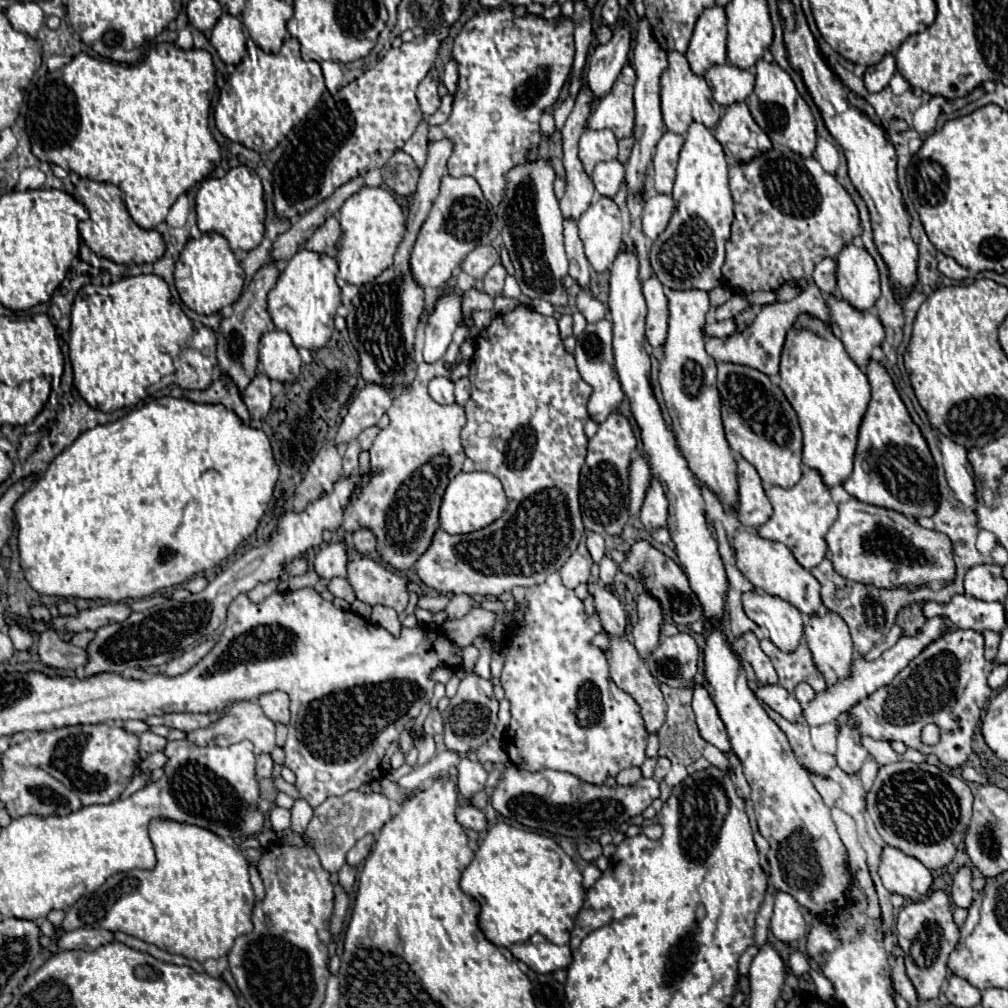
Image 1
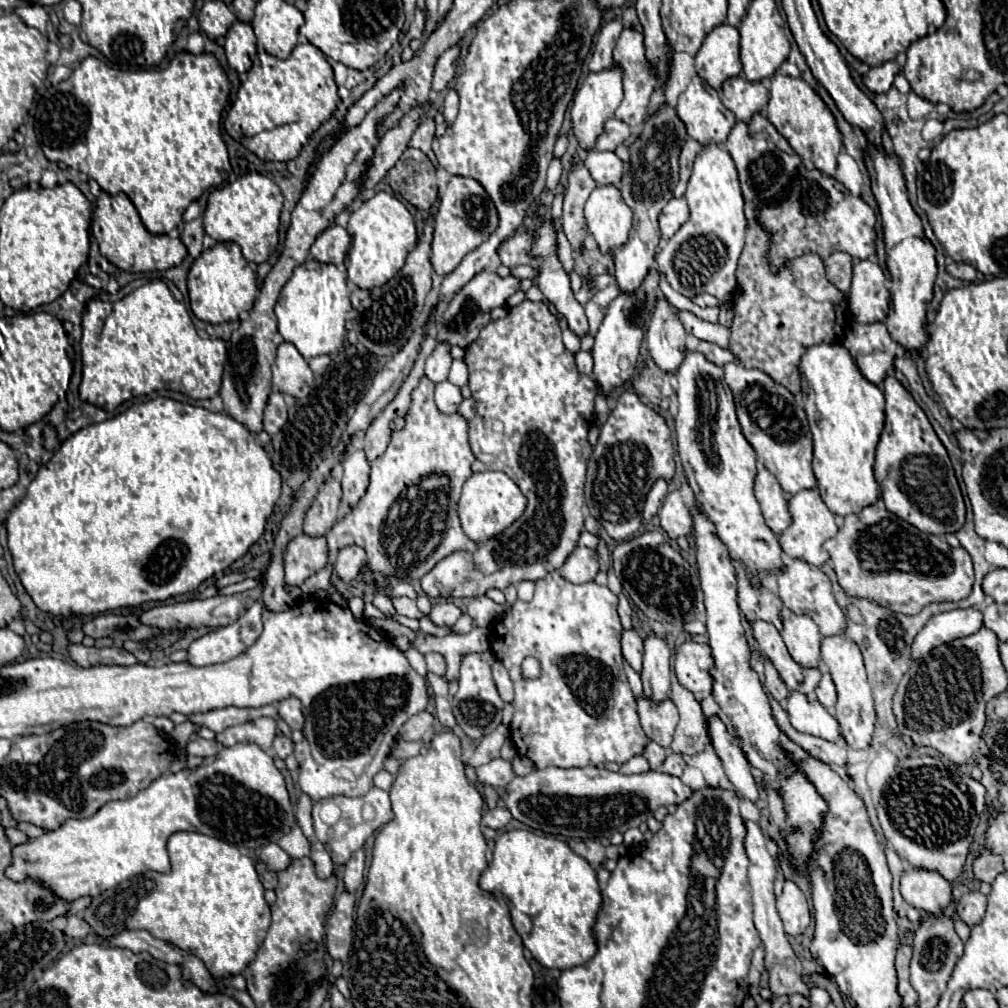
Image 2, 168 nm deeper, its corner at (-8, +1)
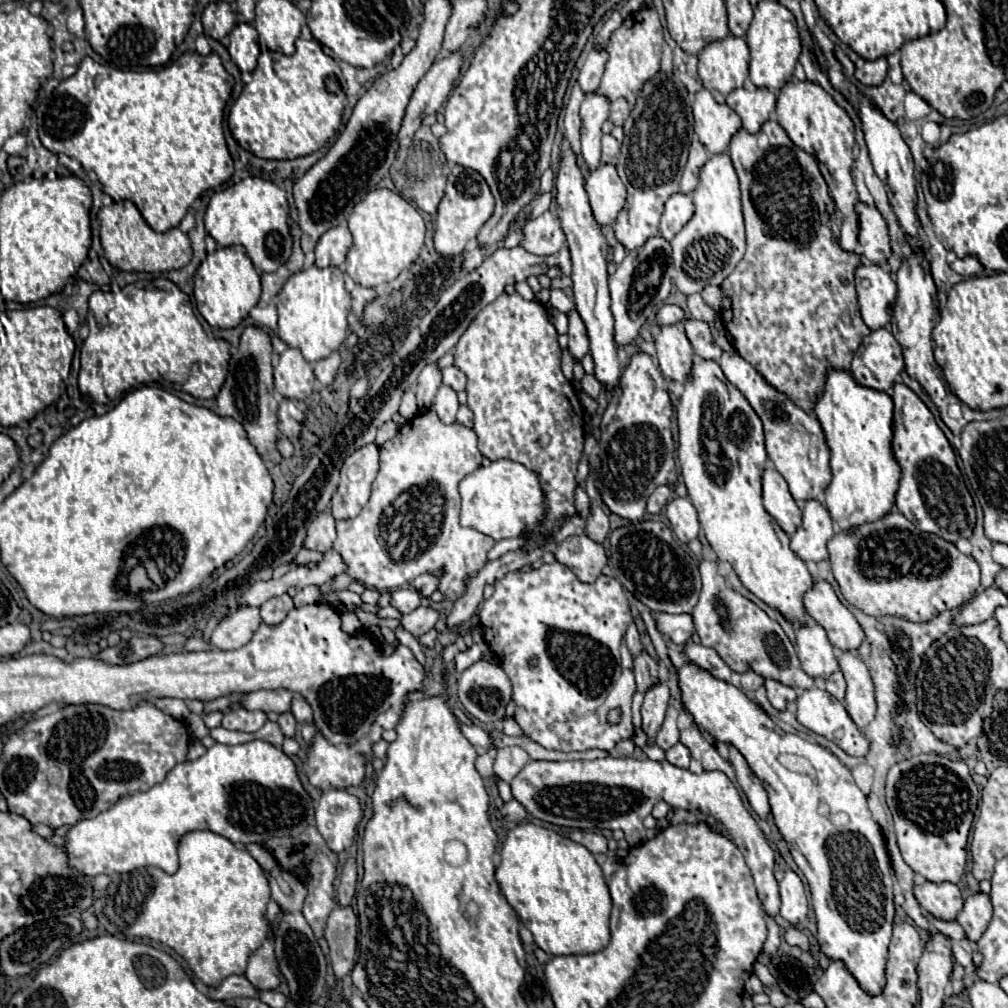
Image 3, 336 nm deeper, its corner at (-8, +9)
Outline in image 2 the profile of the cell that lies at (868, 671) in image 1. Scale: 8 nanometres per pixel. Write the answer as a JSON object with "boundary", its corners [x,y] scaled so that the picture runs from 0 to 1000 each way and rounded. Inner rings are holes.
{"boundary":[[[948,603],[937,609],[929,609],[909,631],[905,639],[905,653],[919,651],[925,643],[944,637],[948,633],[962,631],[976,621],[970,603]]]}

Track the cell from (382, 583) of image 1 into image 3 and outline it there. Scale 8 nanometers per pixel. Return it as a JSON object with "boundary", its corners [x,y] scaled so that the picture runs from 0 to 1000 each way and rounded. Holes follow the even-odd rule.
{"boundary":[[[397,583],[393,585],[393,591],[389,593],[389,601],[395,603],[399,609],[409,607],[413,601],[417,601],[417,589],[413,585],[405,585],[405,583]]]}

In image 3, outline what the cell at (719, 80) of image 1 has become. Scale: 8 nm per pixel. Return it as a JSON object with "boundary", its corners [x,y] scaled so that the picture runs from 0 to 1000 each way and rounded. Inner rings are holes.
{"boundary":[[[730,87],[720,95],[720,103],[736,117],[736,127],[750,133],[750,129],[764,117],[770,95],[762,87]]]}

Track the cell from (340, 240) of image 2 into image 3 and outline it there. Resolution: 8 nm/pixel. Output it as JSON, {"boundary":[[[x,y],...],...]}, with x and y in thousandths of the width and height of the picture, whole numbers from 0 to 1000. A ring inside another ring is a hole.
{"boundary":[[[331,224],[327,228],[323,228],[312,250],[313,250],[313,264],[321,266],[321,264],[339,264],[343,258],[343,250],[349,244],[349,232],[343,224]]]}

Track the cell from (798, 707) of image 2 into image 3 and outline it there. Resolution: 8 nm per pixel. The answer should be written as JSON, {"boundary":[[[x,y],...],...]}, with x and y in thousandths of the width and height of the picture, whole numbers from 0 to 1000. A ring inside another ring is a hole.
{"boundary":[[[804,683],[804,685],[798,685],[792,692],[790,692],[790,712],[792,716],[821,732],[823,736],[831,738],[837,746],[845,748],[845,750],[857,750],[861,746],[861,734],[855,730],[855,726],[849,722],[849,718],[845,716],[845,712],[841,712],[839,704],[837,704],[837,698],[831,696],[829,692],[825,692],[825,688],[821,688],[819,685],[813,685],[813,683]]]}

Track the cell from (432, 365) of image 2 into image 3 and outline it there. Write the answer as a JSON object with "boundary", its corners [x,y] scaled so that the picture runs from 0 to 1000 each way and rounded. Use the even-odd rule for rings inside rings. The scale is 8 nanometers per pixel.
{"boundary":[[[425,361],[417,373],[415,373],[415,383],[413,383],[413,395],[415,395],[415,405],[425,405],[429,401],[429,395],[438,381],[438,367],[435,361]]]}

